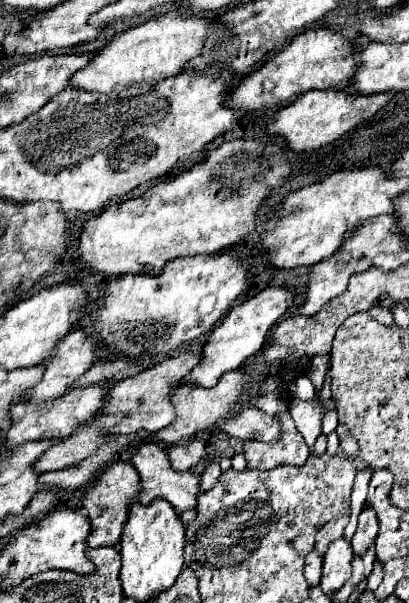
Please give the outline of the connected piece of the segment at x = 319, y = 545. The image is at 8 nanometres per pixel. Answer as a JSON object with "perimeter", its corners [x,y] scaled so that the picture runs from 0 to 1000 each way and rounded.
{"perimeter":[[[834,856],[834,862],[804,862],[804,869],[785,872],[780,882],[775,882],[775,889],[770,889],[770,909],[765,909],[765,912],[770,912],[780,922],[790,922],[790,919],[800,915],[804,899],[839,886],[848,866],[853,866],[853,856]]]}

